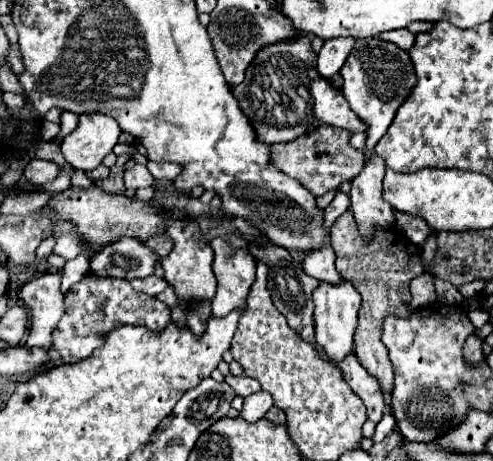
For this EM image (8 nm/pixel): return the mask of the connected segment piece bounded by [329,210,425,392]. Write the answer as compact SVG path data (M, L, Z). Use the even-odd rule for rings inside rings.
M351 210L343 212L335 220L329 234L331 246L337 254L337 272L345 280L349 280L363 298L359 308L359 326L355 332L355 356L369 370L369 374L373 374L381 382L381 388L385 392L391 392L393 368L387 354L387 346L381 342L383 318L389 314L397 314L403 318L411 314L411 310L407 308L407 302L411 300L409 282L425 272L421 248L407 240L407 236L401 230L395 230L395 226L391 230L377 232L377 236L373 236L371 240L363 240L363 236L359 236Z

